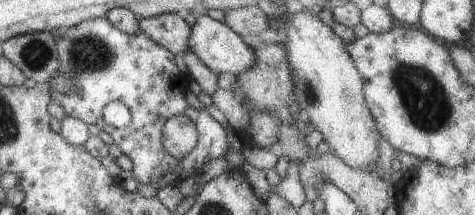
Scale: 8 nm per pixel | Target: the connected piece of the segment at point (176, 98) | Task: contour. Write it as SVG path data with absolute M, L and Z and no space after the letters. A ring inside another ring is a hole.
M104 17L87 19L60 31L61 38L55 41L58 69L49 80L52 84L52 102L59 104L67 117L81 119L87 126L95 124L99 130L106 132L120 152L131 159L129 171L138 183L155 184L159 189L175 185L187 176L197 174L207 161L226 154L228 143L225 141L225 129L205 109L195 110L185 103L187 76L177 69L173 55L143 31L125 34ZM181 114L188 114L195 122L198 137L196 145L185 156L174 159L163 148L161 129L169 117Z

